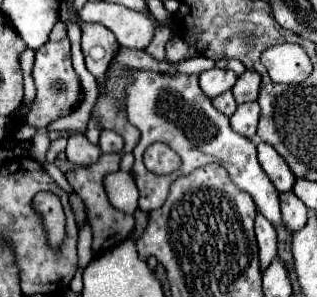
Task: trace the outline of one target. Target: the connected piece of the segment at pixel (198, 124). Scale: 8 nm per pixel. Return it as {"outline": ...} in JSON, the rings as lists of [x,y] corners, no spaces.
{"outline":[[[135,69],[133,73],[135,73],[133,81],[127,87],[127,115],[129,115],[129,121],[141,131],[141,141],[133,151],[135,167],[131,173],[135,179],[145,179],[143,211],[153,211],[153,209],[163,207],[163,203],[169,195],[167,191],[155,193],[155,177],[143,165],[143,151],[151,143],[161,141],[161,143],[173,147],[177,153],[181,153],[189,147],[197,147],[197,149],[201,149],[201,153],[215,157],[225,167],[225,171],[231,175],[231,181],[235,183],[235,187],[239,187],[241,191],[245,191],[253,197],[259,213],[265,215],[265,219],[269,219],[273,225],[281,225],[279,193],[275,191],[275,187],[267,179],[267,175],[263,175],[263,169],[259,167],[259,161],[255,155],[255,145],[247,137],[243,137],[231,129],[229,117],[221,115],[213,107],[211,99],[203,95],[197,75],[169,77],[167,73],[149,73],[149,71],[139,71],[139,69]]]}

